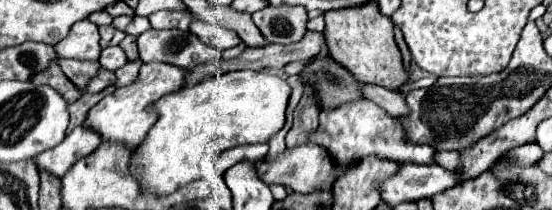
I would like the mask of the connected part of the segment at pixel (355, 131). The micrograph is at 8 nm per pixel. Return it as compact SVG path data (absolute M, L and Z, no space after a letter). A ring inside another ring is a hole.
M363 98L357 102L343 104L335 110L321 112L319 116L319 128L309 136L313 144L323 146L329 156L335 162L351 162L351 160L361 160L369 154L377 154L379 158L393 158L399 162L431 162L435 164L435 150L431 146L417 146L407 142L403 128L399 122L395 122L381 106L375 102Z

